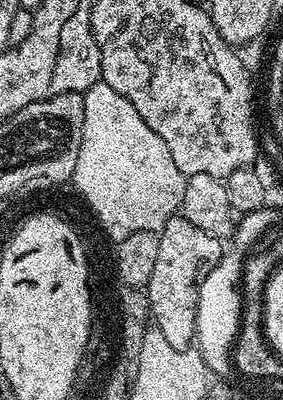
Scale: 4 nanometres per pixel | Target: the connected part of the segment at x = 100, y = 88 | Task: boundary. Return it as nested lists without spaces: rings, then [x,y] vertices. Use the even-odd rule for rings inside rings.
[[[100,80],[85,90],[82,99],[84,128],[76,165],[78,184],[83,194],[93,202],[103,221],[110,224],[116,224],[116,218],[124,216],[124,204],[120,204],[124,198],[140,198],[142,194],[140,232],[159,233],[182,207],[187,175],[180,172],[168,144],[144,123],[140,112],[136,112],[136,108],[132,108],[132,104],[128,104],[120,92],[108,88],[108,84]],[[114,202],[118,202],[118,206],[114,206],[116,210],[112,212]]]

